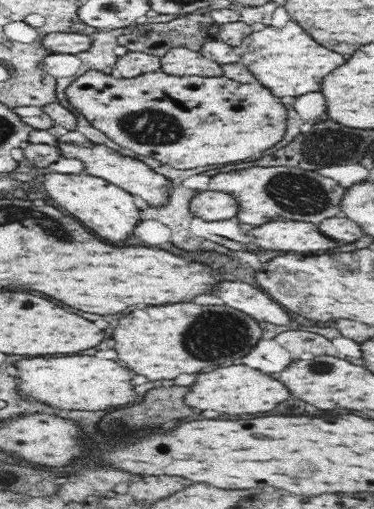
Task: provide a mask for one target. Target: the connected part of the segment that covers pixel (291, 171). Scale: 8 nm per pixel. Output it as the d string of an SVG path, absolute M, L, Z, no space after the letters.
M254 166L226 174L211 174L208 188L234 196L239 206L237 217L249 228L274 220L299 220L319 225L326 218L340 214L341 198L346 192L333 178L289 166Z

